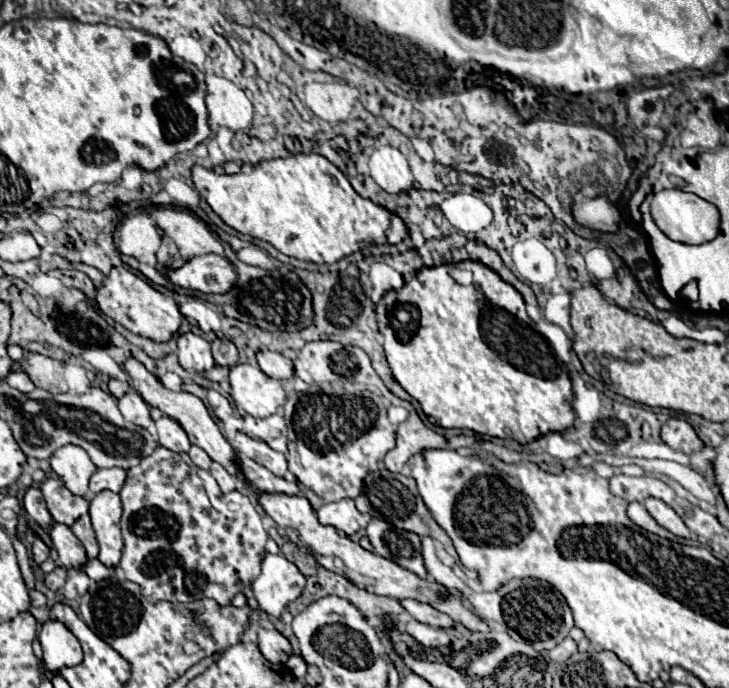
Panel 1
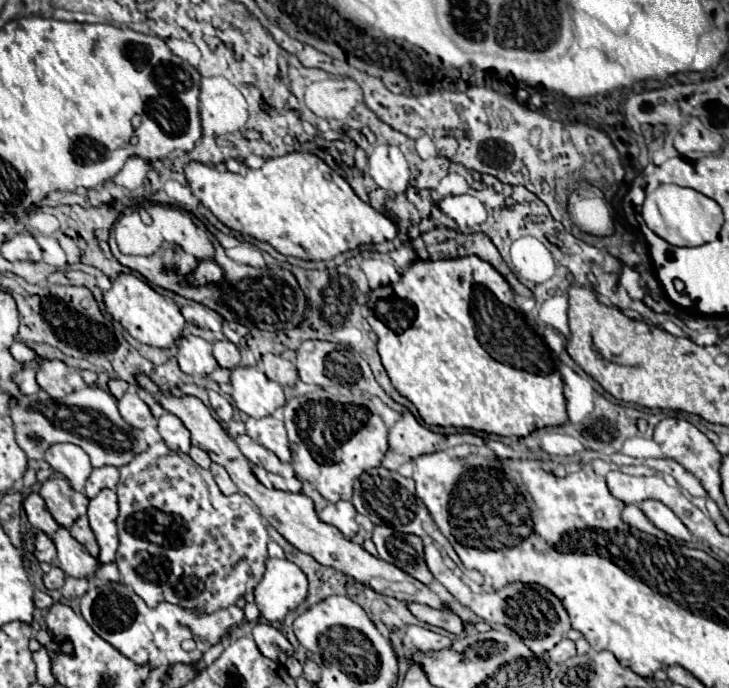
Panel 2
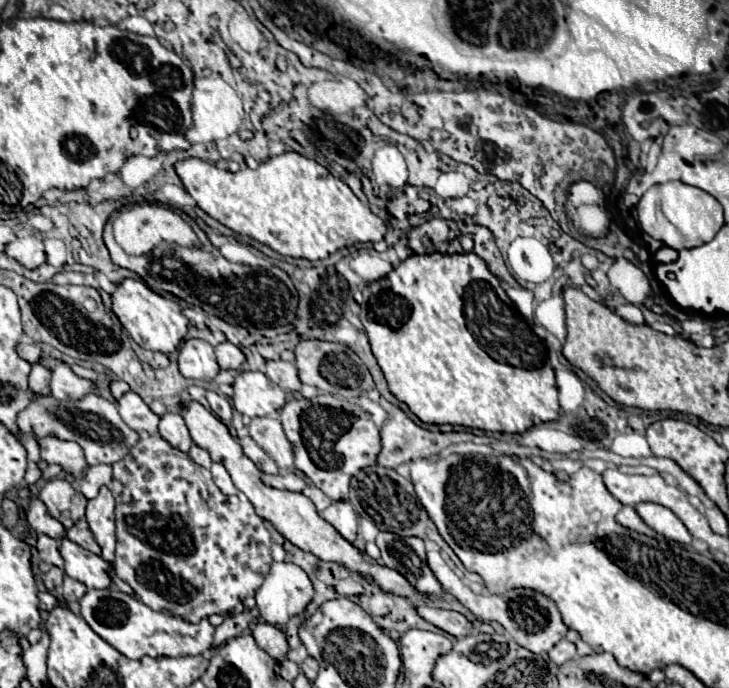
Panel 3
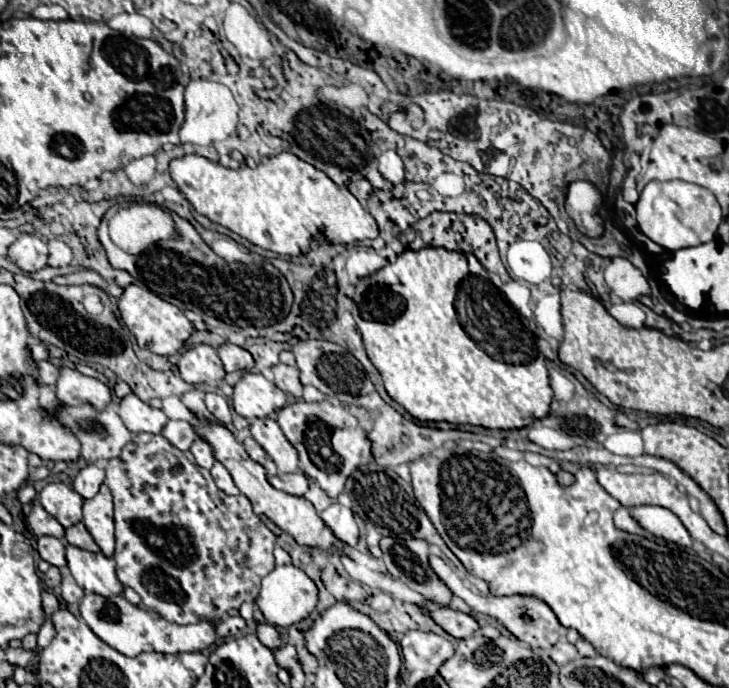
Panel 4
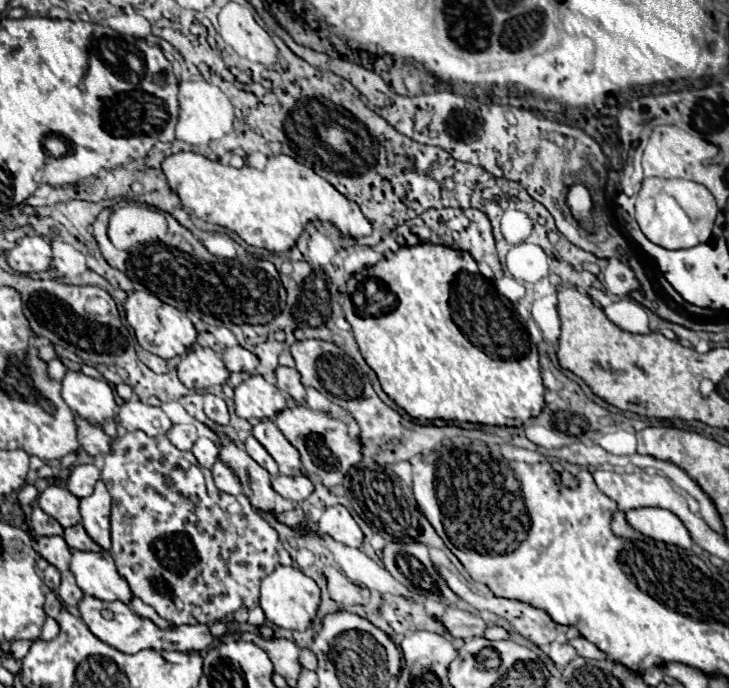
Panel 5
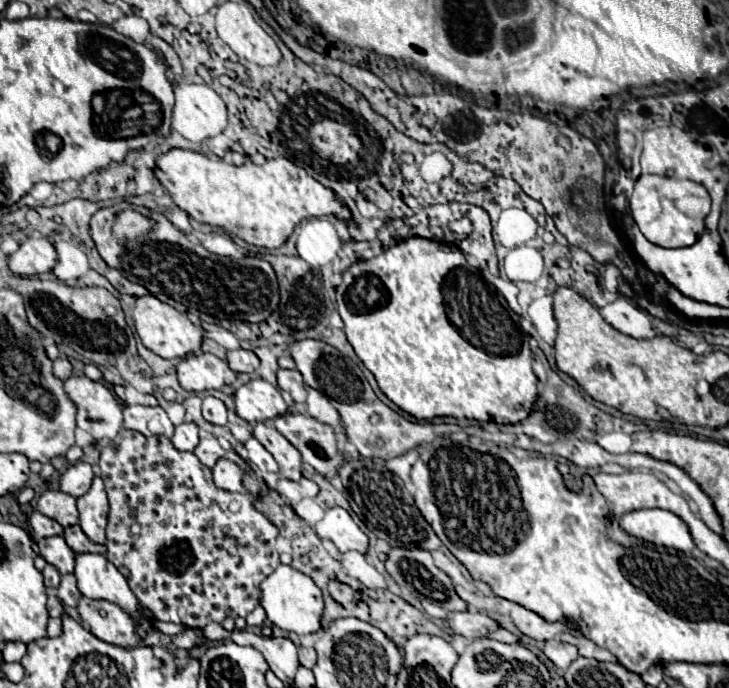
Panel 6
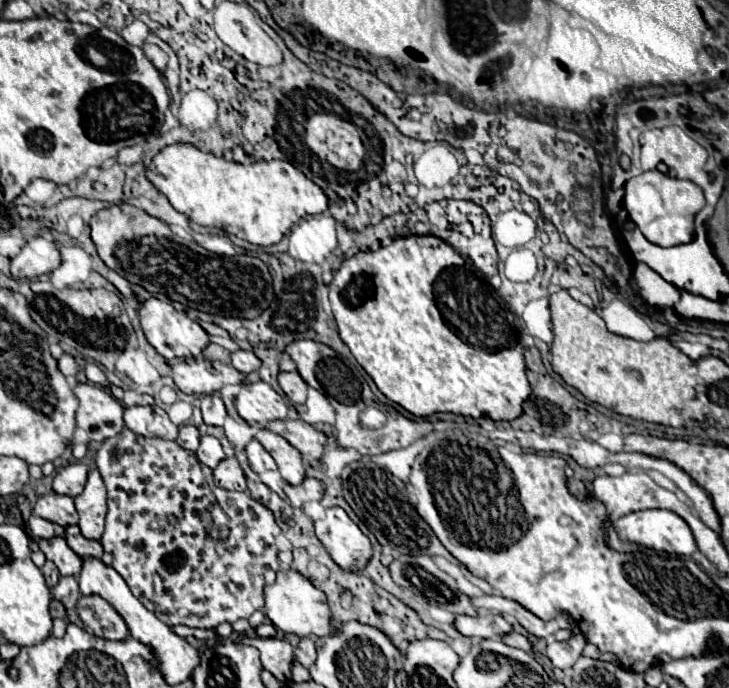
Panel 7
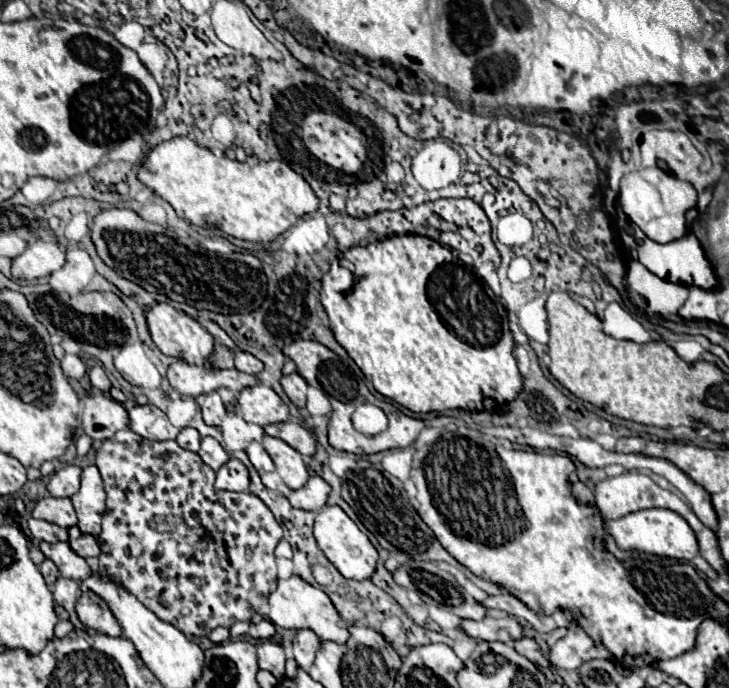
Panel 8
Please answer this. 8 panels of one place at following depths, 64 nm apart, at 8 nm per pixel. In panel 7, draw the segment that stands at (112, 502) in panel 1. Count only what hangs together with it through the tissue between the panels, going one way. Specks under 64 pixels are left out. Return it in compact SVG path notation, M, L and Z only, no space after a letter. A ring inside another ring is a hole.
M90 470L86 488L80 496L74 498L76 510L80 514L80 530L90 540L100 540L104 532L104 518L106 518L106 488L98 470Z

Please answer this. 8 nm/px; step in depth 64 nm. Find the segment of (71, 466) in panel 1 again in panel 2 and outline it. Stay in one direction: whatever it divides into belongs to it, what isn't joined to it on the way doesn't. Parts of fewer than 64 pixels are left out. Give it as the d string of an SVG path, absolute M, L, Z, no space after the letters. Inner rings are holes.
M54 444L46 452L46 462L62 474L76 492L84 492L84 484L92 472L88 454L76 444Z

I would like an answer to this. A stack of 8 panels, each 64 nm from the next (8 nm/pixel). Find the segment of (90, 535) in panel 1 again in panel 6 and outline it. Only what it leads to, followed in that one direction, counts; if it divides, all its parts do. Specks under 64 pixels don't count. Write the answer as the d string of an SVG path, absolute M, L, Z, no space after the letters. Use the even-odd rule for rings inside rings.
M68 526L68 528L64 528L64 540L66 540L66 544L68 544L76 554L80 554L80 552L98 552L98 554L104 554L104 552L106 552L106 548L104 548L102 544L92 542L92 540L82 532L80 526Z

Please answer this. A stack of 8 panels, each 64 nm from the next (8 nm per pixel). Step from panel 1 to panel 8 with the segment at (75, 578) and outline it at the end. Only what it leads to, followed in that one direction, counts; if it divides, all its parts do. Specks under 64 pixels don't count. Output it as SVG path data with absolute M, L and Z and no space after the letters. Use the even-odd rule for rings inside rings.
M58 578L56 584L52 586L52 594L54 594L54 600L56 604L64 606L68 612L74 610L76 606L76 600L80 598L80 586L76 580L68 580L68 578Z

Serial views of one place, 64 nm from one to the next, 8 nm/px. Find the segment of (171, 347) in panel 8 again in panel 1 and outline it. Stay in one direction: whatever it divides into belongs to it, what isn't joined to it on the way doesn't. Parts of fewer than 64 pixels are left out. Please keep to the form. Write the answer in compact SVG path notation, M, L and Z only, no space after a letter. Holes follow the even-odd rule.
M124 266L112 268L104 284L96 288L96 304L114 322L120 322L130 332L152 338L156 342L170 340L178 332L180 322L182 322L182 314L170 296L160 294L148 282L144 282L142 278L138 278Z

